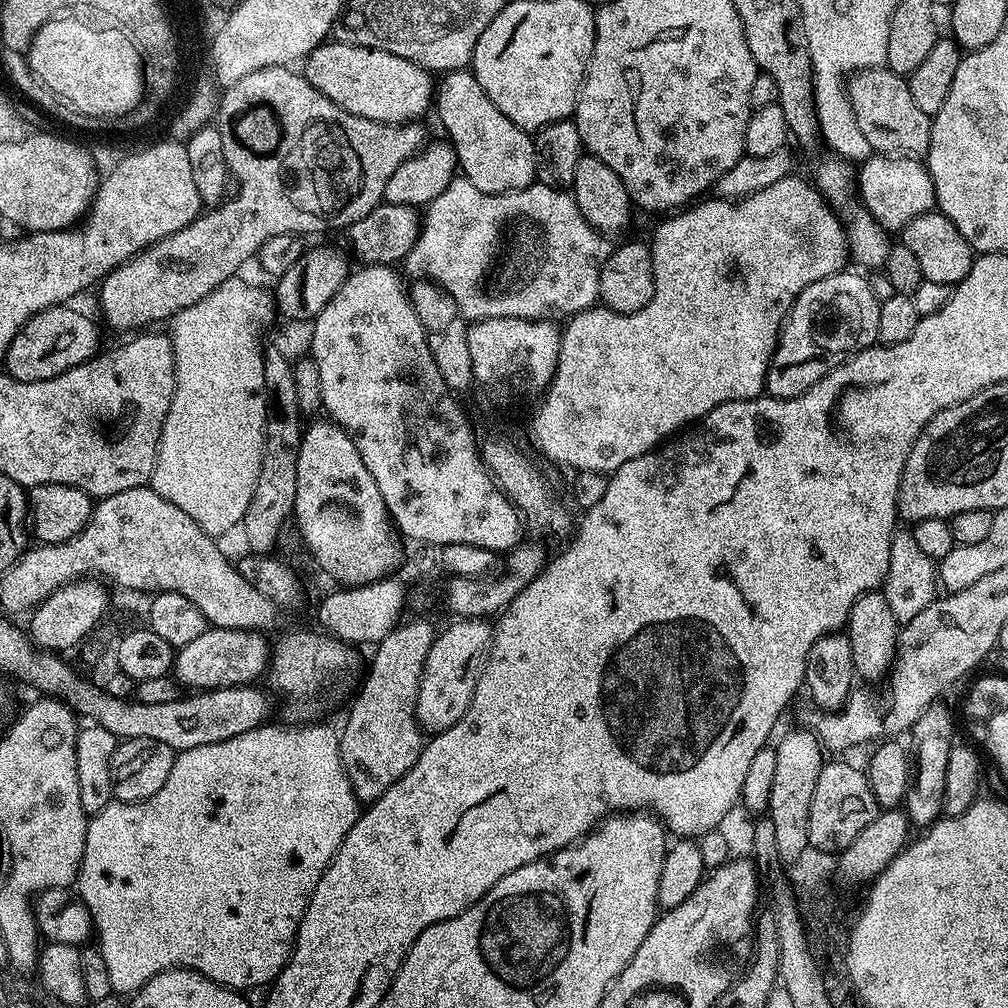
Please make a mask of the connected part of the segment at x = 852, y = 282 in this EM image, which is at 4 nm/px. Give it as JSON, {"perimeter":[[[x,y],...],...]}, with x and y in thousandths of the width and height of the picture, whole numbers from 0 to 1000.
{"perimeter":[[[852,269],[828,270],[812,280],[802,282],[786,301],[786,307],[774,324],[770,346],[758,373],[761,392],[774,397],[795,393],[823,367],[872,338],[871,319],[874,295]]]}

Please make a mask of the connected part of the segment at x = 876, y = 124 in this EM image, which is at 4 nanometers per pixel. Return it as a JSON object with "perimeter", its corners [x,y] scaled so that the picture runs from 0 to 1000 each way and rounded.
{"perimeter":[[[874,65],[846,71],[840,76],[839,82],[843,103],[847,105],[847,117],[851,117],[851,126],[859,136],[859,141],[863,141],[866,152],[902,157],[913,157],[920,152],[925,116],[915,113],[915,109],[907,102],[898,76]]]}

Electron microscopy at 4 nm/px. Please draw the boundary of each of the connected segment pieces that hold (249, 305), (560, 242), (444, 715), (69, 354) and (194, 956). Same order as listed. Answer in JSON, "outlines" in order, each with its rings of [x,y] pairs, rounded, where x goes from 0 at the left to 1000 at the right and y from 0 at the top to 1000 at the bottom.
{"outlines":[[[[231,276],[220,280],[204,296],[192,300],[192,304],[185,304],[169,318],[169,332],[173,343],[173,367],[175,368],[175,382],[173,383],[173,395],[169,399],[169,407],[165,411],[165,419],[161,423],[159,432],[159,445],[155,447],[155,461],[151,467],[149,483],[165,498],[173,498],[177,506],[182,506],[184,510],[188,510],[196,522],[211,534],[219,534],[230,523],[237,521],[241,517],[244,506],[248,502],[248,494],[252,494],[252,482],[256,482],[256,466],[260,462],[260,446],[262,445],[262,424],[264,423],[264,391],[262,390],[262,380],[260,379],[260,363],[262,362],[263,342],[258,341],[258,332],[262,329],[262,324],[269,319],[272,314],[272,294],[269,289],[262,286],[253,286],[250,282],[245,282],[239,276]]],[[[453,177],[435,192],[435,196],[428,198],[419,210],[419,221],[417,231],[411,240],[409,247],[401,255],[400,265],[405,265],[405,270],[409,276],[421,275],[433,282],[445,296],[451,300],[455,313],[464,319],[474,317],[485,317],[486,315],[518,315],[519,317],[543,317],[560,313],[566,315],[573,310],[580,310],[582,306],[588,305],[595,298],[595,269],[601,260],[605,249],[604,235],[600,231],[594,230],[589,224],[577,216],[573,208],[571,198],[566,189],[559,187],[548,187],[545,183],[529,181],[523,183],[521,187],[515,187],[509,190],[495,190],[494,192],[482,192],[470,185],[462,177]]],[[[452,613],[447,617],[449,619],[434,626],[433,635],[427,641],[427,649],[423,649],[423,661],[415,681],[413,714],[425,728],[446,724],[446,720],[450,720],[458,708],[462,708],[468,695],[468,686],[472,683],[468,658],[477,654],[490,626],[489,620],[480,613]]],[[[75,304],[47,306],[31,313],[10,339],[8,350],[2,355],[3,368],[22,379],[42,379],[92,356],[100,348],[100,322],[71,305]]],[[[263,716],[257,722],[244,724],[244,728],[236,728],[236,732],[224,732],[224,736],[208,736],[208,740],[192,740],[184,746],[176,746],[173,760],[169,760],[169,770],[161,776],[161,782],[155,788],[130,796],[112,793],[110,798],[88,813],[85,843],[81,847],[81,859],[74,880],[91,909],[93,933],[105,954],[105,963],[109,965],[112,985],[134,986],[145,974],[149,974],[149,970],[166,960],[188,960],[220,978],[235,982],[261,981],[269,977],[282,961],[294,935],[294,924],[312,887],[312,879],[315,879],[331,847],[351,819],[355,795],[337,755],[337,727],[332,721],[329,723],[322,716],[307,716],[301,720],[270,717]]]]}

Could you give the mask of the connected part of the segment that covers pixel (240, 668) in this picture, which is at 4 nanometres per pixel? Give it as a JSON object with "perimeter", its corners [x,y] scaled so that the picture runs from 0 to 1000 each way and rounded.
{"perimeter":[[[207,621],[192,637],[181,641],[173,651],[173,671],[184,684],[205,685],[250,679],[268,663],[267,632],[261,627],[228,625]]]}

